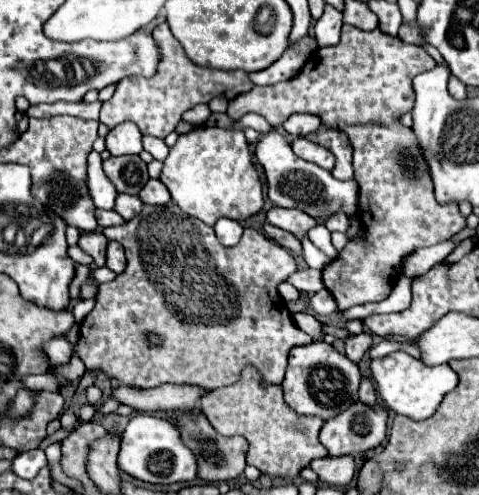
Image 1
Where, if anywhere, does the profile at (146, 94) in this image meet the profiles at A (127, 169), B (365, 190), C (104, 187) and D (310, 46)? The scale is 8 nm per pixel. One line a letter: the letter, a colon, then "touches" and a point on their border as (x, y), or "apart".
A: apart
B: touches (243, 92)
C: apart
D: touches (251, 80)

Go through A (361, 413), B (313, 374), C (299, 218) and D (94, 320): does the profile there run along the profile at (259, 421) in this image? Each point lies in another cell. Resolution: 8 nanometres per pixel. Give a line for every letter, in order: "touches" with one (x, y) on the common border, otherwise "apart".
A: touches (320, 439)
B: touches (294, 409)
C: apart
D: touches (240, 375)

